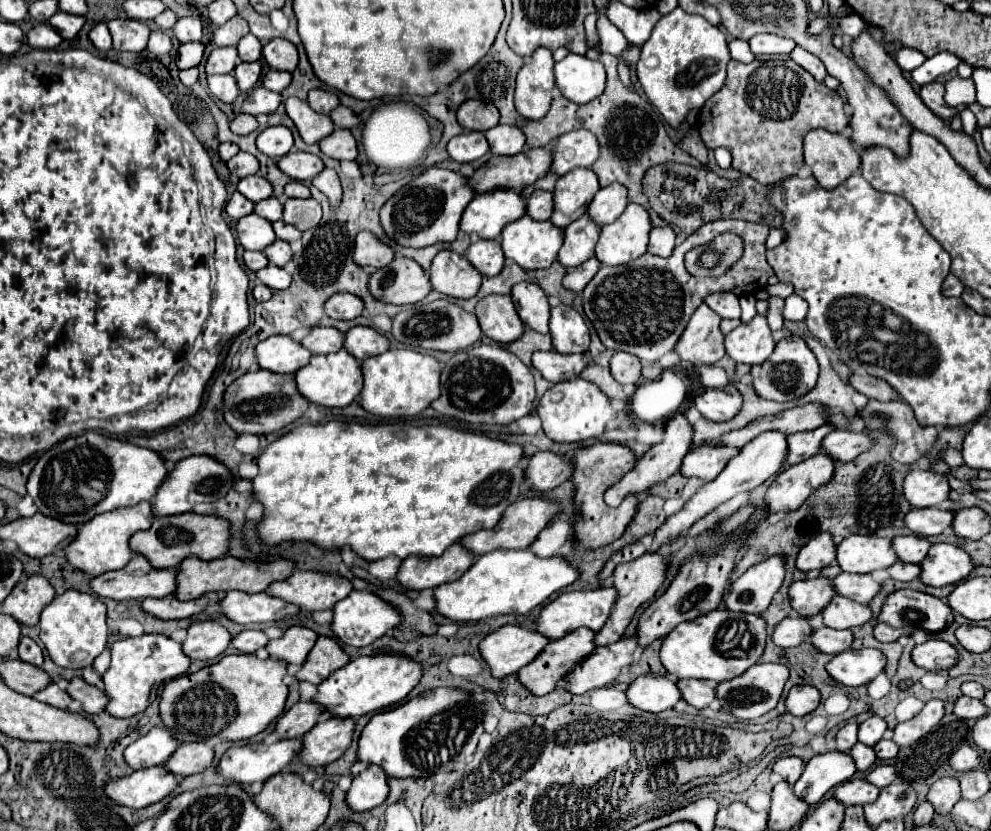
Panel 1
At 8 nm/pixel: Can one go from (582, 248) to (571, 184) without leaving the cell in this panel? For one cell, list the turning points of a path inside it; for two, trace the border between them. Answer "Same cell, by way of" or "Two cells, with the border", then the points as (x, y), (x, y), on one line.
Two cells, with the border (564, 227), (567, 227), (571, 222), (587, 213)

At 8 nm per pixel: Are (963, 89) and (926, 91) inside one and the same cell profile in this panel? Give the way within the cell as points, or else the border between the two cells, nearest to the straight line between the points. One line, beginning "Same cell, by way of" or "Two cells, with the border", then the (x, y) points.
Two cells, with the border (944, 84), (945, 102), (948, 105), (951, 105), (952, 107), (956, 107)

